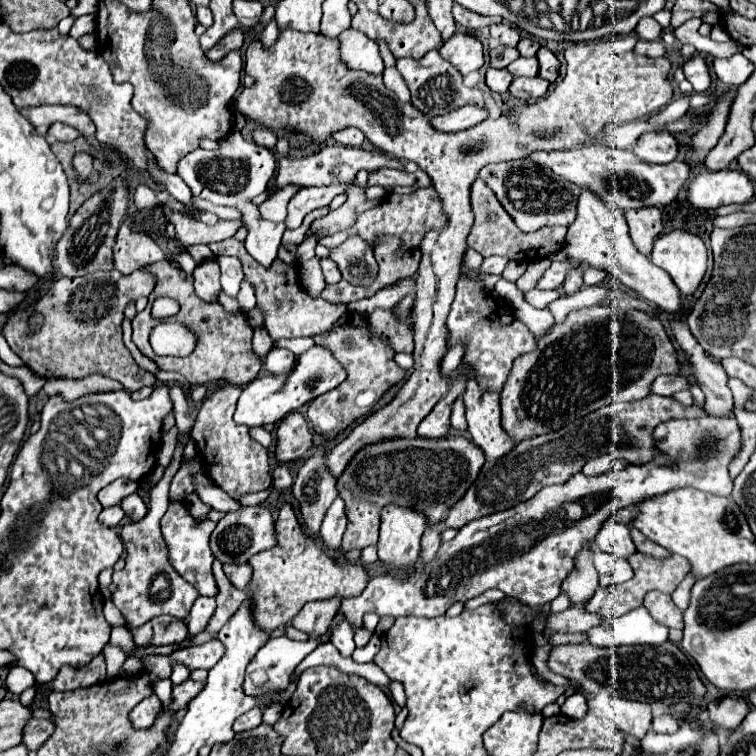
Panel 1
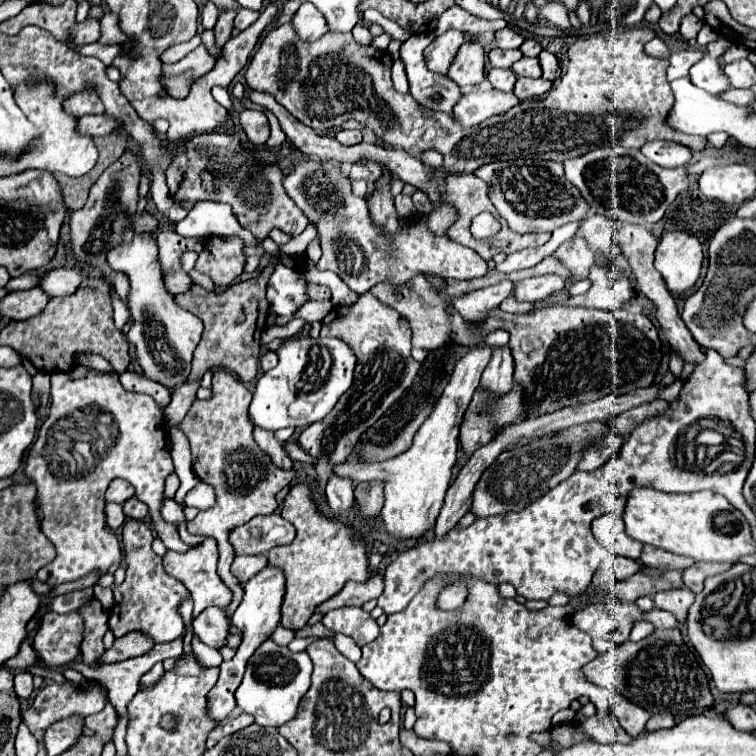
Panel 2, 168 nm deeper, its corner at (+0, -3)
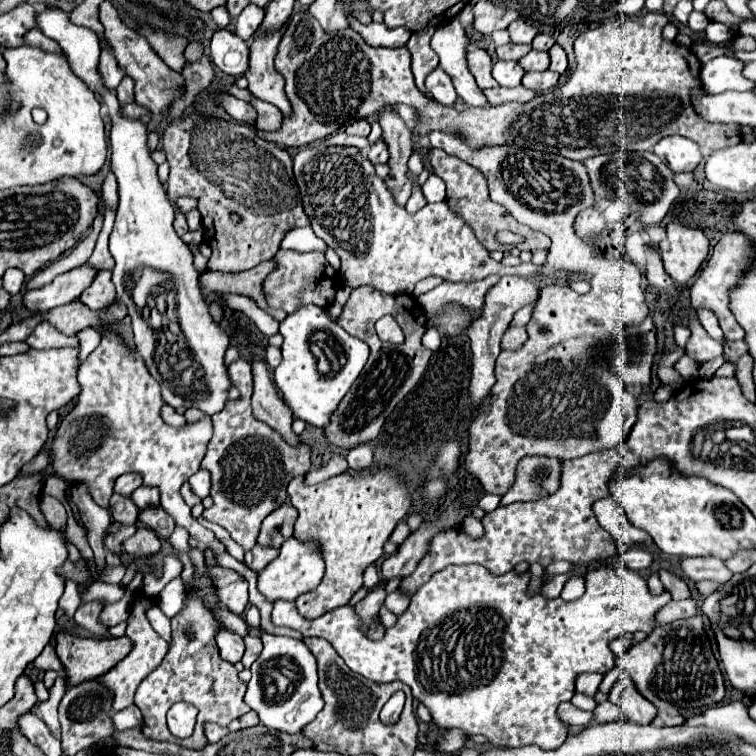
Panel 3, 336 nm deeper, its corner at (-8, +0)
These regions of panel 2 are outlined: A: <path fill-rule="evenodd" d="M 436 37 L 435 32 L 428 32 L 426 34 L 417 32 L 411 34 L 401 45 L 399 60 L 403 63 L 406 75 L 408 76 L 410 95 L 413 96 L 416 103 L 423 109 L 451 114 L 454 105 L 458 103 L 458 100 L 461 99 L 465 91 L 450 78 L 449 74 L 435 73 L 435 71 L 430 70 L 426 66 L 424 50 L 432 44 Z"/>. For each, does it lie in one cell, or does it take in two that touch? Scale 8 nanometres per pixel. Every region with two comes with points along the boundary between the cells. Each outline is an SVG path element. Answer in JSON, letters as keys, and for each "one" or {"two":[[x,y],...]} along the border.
{"A":"one"}

